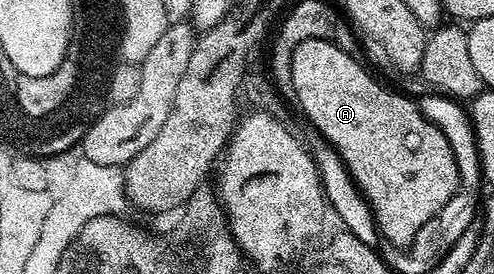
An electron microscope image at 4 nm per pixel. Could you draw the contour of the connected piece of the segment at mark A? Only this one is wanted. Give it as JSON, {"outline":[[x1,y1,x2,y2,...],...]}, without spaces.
{"outline":[[329,37,304,40,292,52,290,90,306,118,323,134,321,136,342,158,347,172,374,214,379,235,389,245,409,247,410,242,452,200,458,187,456,156,440,128,436,128,422,114,417,101,405,98,386,86,381,86,352,55,341,50]]}

